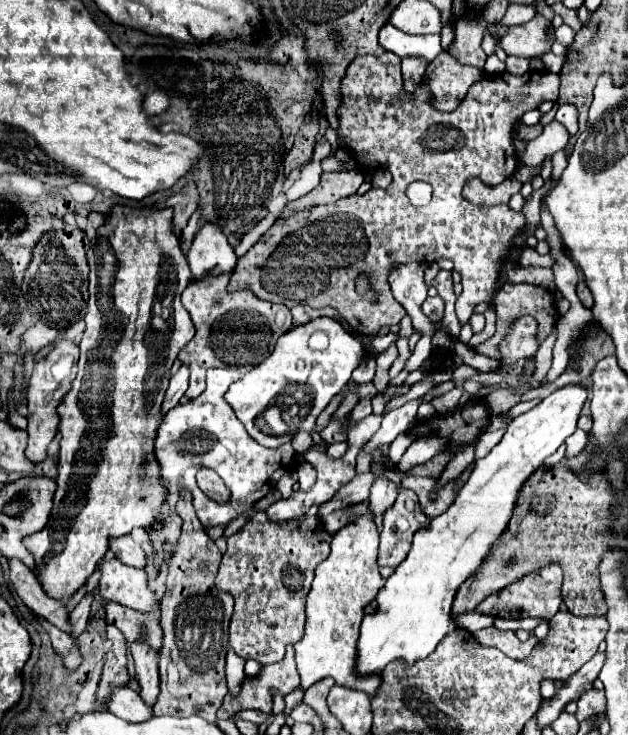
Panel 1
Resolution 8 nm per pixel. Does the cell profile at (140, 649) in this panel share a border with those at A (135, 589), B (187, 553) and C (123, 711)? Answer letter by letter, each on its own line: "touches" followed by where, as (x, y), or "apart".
A: apart
B: touches (159, 679)
C: touches (144, 700)

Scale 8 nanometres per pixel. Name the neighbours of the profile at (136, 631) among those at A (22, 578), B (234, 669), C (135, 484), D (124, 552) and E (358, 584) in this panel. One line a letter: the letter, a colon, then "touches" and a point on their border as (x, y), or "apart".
A: apart
B: apart
C: apart
D: apart
E: apart

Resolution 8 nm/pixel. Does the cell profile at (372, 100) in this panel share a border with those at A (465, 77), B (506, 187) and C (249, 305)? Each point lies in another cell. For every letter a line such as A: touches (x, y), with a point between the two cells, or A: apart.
A: touches (460, 102)
B: touches (483, 182)
C: touches (252, 293)

